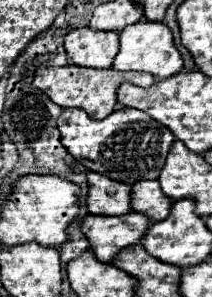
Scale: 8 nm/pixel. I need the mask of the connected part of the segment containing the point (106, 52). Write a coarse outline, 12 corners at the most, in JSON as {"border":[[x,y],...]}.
{"border":[[72,29],[64,47],[74,65],[108,69],[118,33]]}

